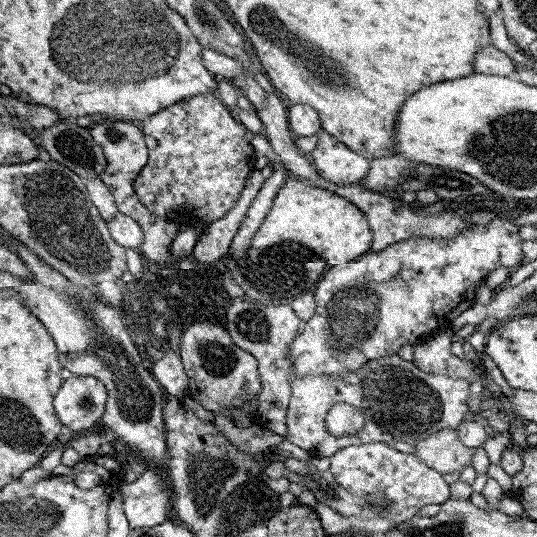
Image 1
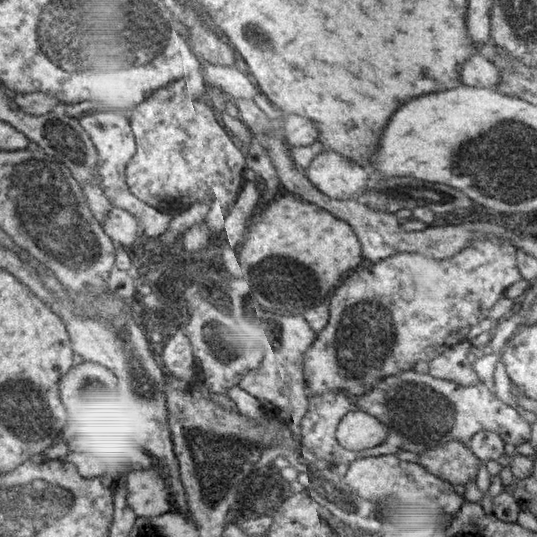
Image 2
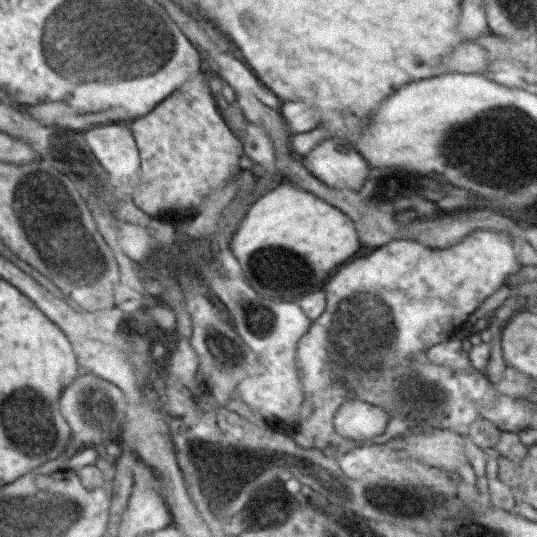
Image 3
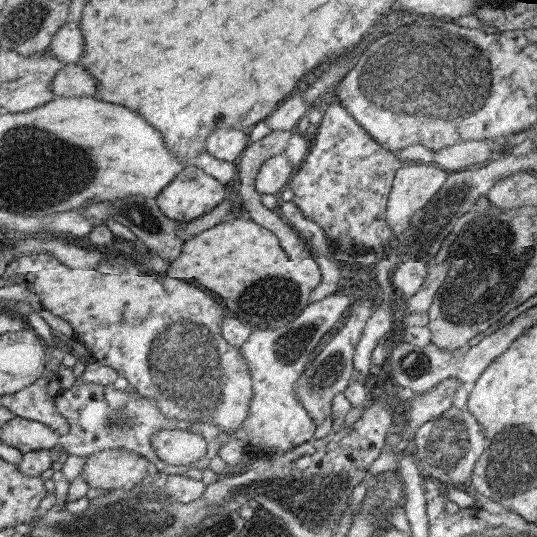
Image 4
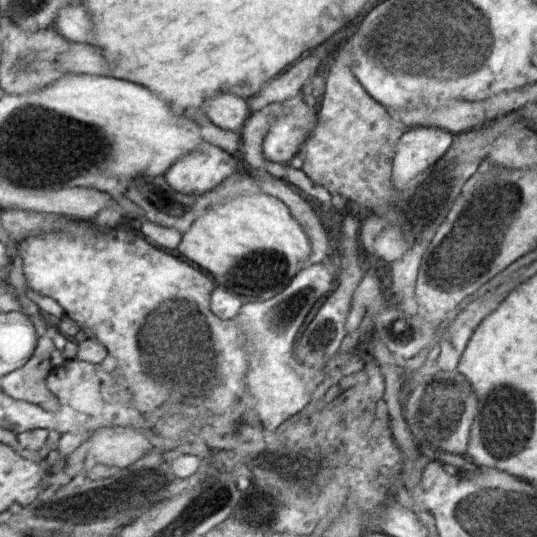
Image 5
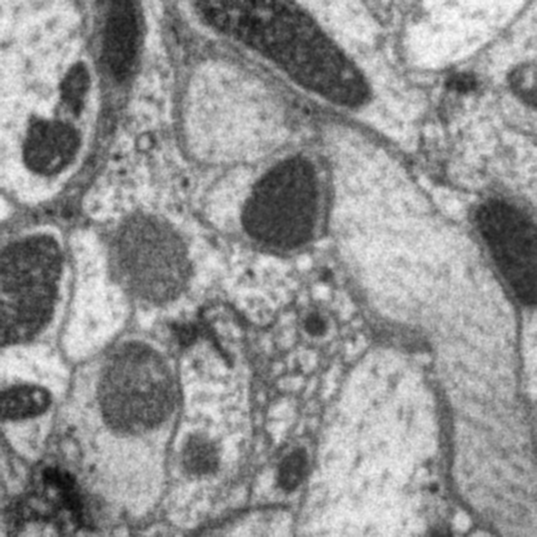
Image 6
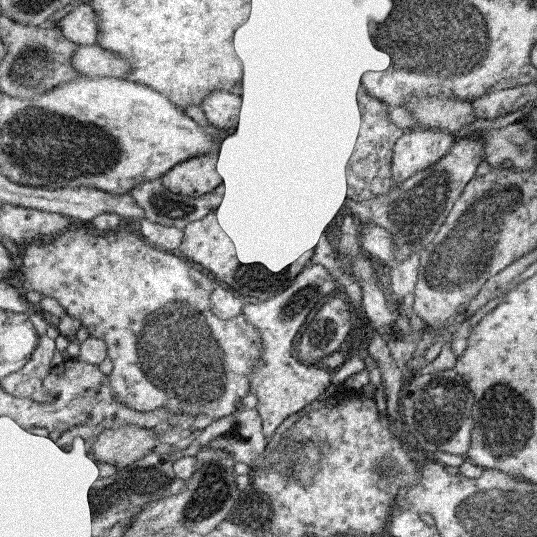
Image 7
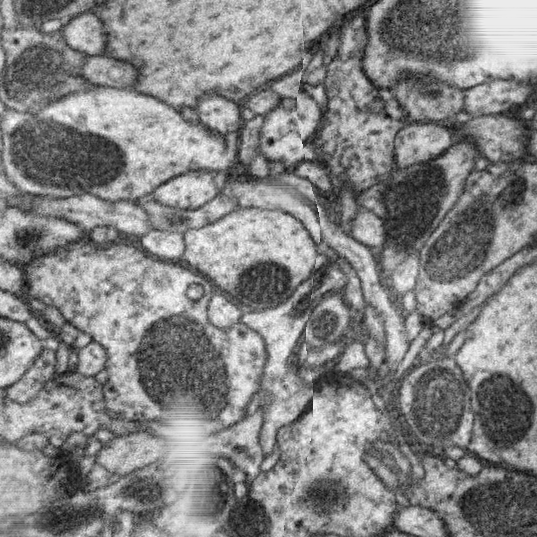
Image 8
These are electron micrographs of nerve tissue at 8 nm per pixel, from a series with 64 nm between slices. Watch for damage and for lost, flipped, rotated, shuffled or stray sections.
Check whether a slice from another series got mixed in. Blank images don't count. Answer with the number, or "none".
6

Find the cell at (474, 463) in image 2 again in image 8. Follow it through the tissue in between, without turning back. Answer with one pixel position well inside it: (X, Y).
(126, 454)

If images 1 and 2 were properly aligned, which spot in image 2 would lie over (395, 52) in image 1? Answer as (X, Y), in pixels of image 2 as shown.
(387, 65)

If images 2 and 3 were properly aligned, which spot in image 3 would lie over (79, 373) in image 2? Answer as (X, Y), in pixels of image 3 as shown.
(82, 385)

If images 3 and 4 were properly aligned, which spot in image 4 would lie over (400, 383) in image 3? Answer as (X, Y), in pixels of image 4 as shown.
(144, 406)

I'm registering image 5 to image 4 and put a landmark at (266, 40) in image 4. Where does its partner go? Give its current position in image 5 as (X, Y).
(267, 9)

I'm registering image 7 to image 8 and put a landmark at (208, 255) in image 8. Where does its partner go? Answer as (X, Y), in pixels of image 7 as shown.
(208, 246)

